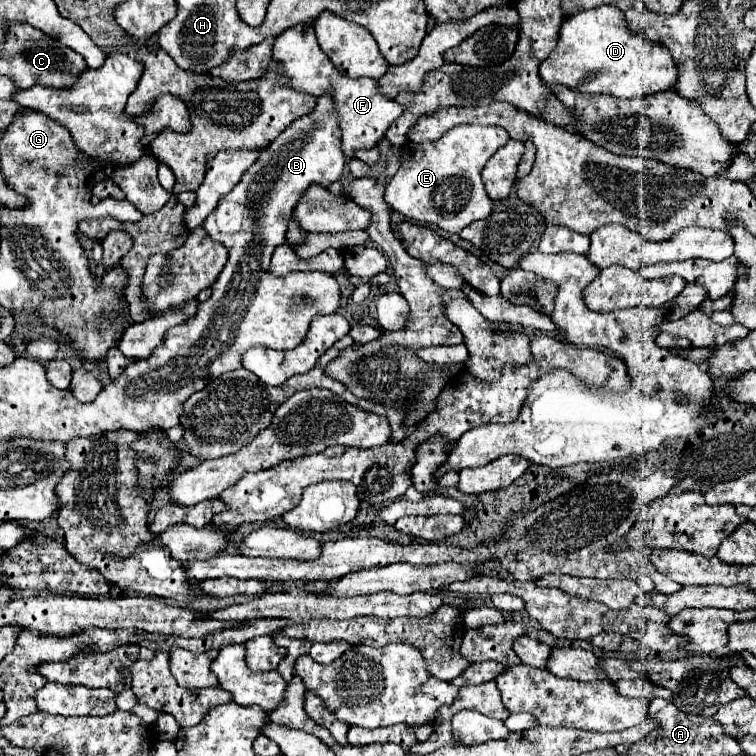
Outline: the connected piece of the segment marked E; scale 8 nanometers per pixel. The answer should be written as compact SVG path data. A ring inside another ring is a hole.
M453 126L435 142L407 142L401 148L399 170L385 188L385 202L399 214L435 224L449 234L461 232L475 220L491 214L491 198L485 192L481 172L487 160L509 140L501 126Z

